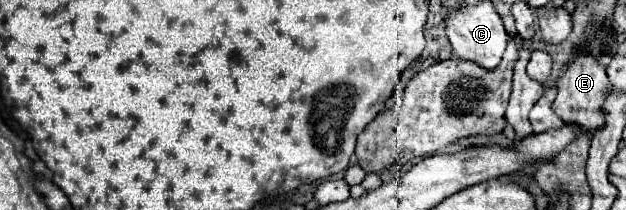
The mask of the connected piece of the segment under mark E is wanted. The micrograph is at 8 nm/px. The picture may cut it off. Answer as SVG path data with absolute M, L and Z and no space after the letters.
M580 54L572 62L568 62L564 74L556 82L556 88L558 88L558 94L552 108L560 120L576 122L586 130L598 130L604 126L602 102L604 102L604 96L610 92L610 82L606 82L606 66L602 66L596 56Z

